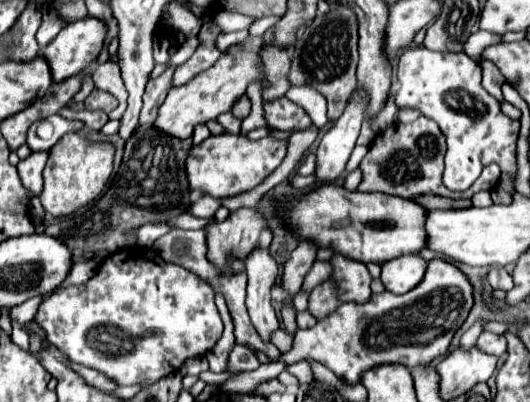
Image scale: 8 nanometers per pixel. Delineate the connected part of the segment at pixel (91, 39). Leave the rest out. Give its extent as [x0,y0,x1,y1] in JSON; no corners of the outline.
[39,17,107,81]

